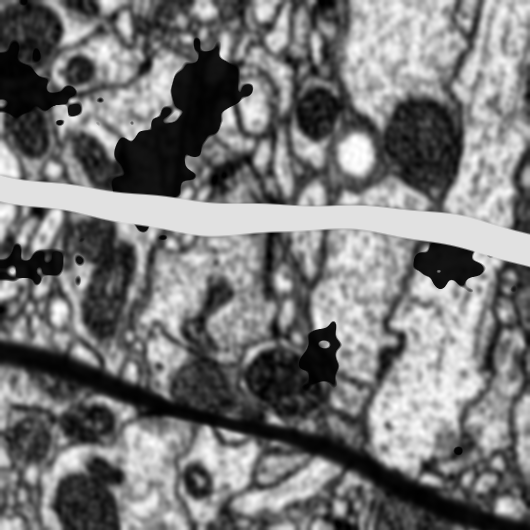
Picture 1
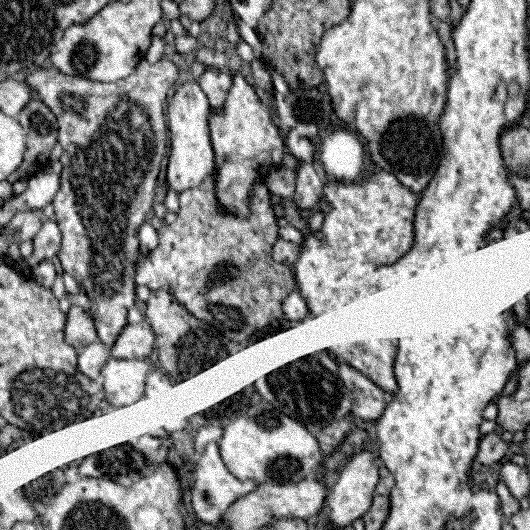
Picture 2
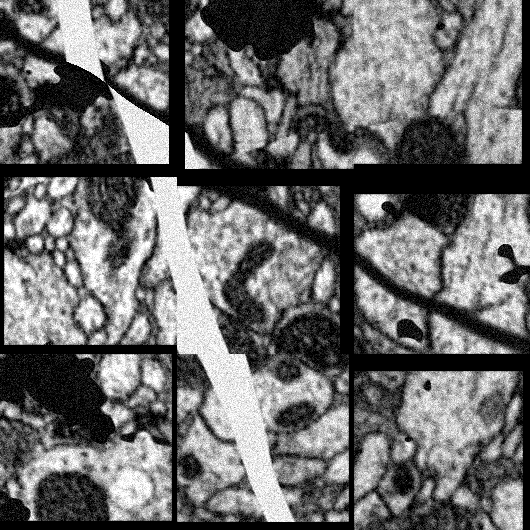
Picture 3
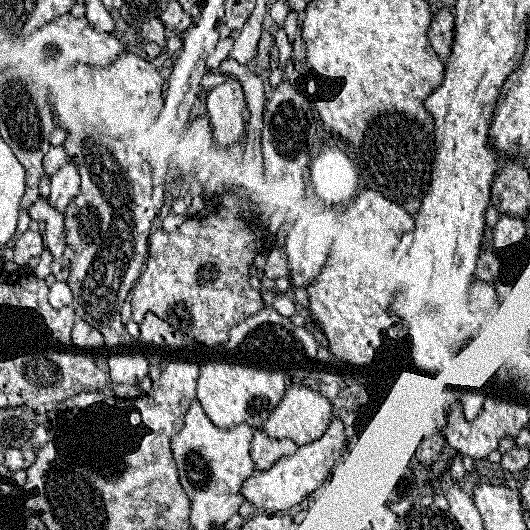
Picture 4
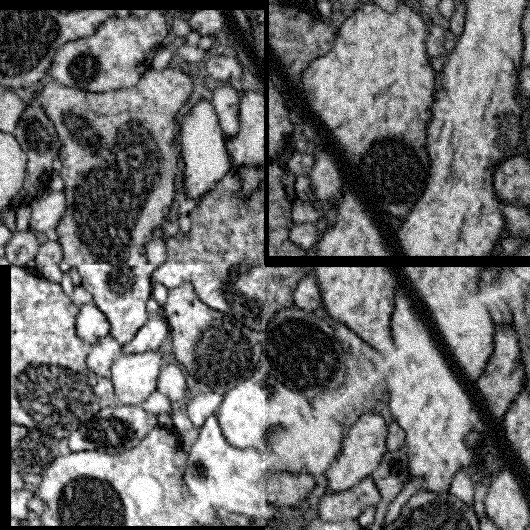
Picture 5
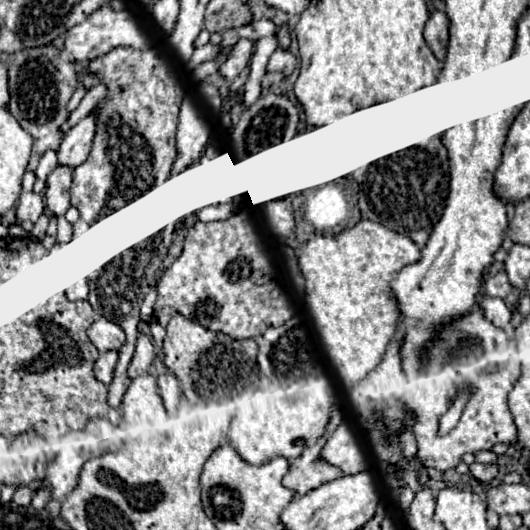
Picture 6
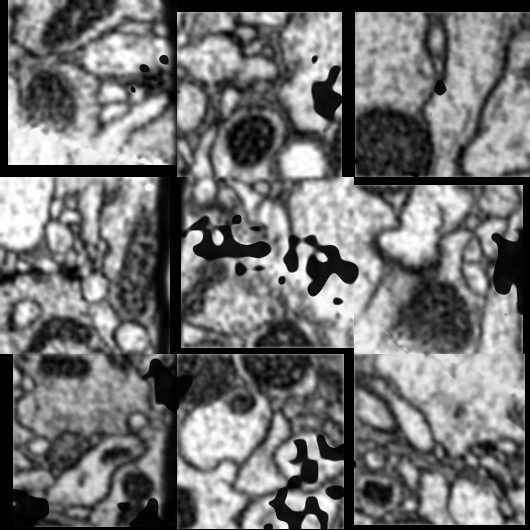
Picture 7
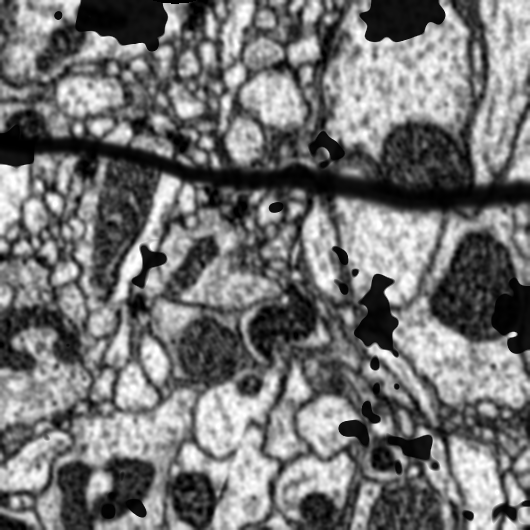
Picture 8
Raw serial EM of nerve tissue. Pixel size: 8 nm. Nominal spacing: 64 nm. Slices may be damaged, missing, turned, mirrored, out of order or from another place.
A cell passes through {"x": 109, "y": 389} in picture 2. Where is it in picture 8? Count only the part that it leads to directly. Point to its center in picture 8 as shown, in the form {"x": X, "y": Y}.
{"x": 132, "y": 392}

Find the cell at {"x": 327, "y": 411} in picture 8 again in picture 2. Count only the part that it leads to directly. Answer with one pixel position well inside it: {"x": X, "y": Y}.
{"x": 302, "y": 501}

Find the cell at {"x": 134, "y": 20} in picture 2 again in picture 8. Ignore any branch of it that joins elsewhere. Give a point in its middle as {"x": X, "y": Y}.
{"x": 81, "y": 97}

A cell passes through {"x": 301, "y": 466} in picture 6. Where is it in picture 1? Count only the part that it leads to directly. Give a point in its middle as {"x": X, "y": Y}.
{"x": 273, "y": 468}

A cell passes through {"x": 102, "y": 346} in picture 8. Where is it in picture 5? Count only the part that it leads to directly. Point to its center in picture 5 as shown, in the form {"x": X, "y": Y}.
{"x": 104, "y": 353}

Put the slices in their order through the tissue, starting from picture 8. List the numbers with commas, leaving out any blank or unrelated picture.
8, 7, 6, 4, 1, 3, 5, 2

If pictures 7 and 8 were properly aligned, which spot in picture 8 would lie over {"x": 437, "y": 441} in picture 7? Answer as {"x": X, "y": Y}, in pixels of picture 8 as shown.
{"x": 440, "y": 404}

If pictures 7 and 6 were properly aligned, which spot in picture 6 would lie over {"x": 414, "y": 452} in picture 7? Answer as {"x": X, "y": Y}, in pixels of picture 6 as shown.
{"x": 403, "y": 464}

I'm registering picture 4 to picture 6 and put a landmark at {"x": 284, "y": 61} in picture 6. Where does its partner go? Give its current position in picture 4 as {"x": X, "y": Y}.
{"x": 290, "y": 60}

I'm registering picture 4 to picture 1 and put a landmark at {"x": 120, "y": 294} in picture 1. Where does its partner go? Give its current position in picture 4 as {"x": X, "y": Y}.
{"x": 117, "y": 279}

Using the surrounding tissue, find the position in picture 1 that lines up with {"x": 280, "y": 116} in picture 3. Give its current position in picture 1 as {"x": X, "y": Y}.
{"x": 286, "y": 93}

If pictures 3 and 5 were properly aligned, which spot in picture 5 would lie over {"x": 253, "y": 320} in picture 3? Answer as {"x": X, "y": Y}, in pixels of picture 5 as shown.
{"x": 247, "y": 316}

